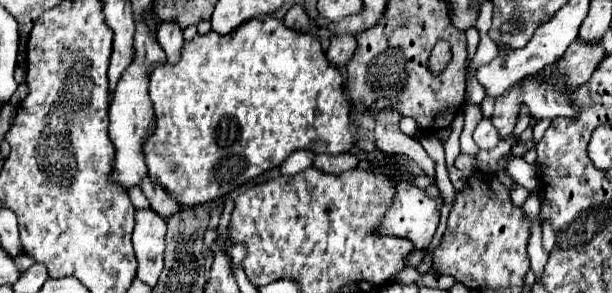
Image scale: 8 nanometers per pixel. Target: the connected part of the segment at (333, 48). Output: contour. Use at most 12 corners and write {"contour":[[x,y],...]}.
{"contour":[[335,35],[327,51],[329,63],[343,67],[355,53],[353,35]]}

